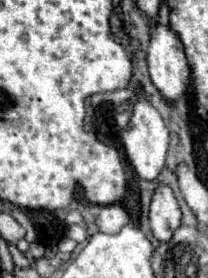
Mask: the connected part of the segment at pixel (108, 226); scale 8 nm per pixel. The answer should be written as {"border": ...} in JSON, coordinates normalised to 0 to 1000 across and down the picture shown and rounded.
{"border":[[[538,730],[538,737],[500,737],[481,752],[481,773],[462,781],[462,802],[481,817],[481,831],[500,838],[558,838],[577,831],[606,802],[625,795],[606,752],[577,730]]]}

